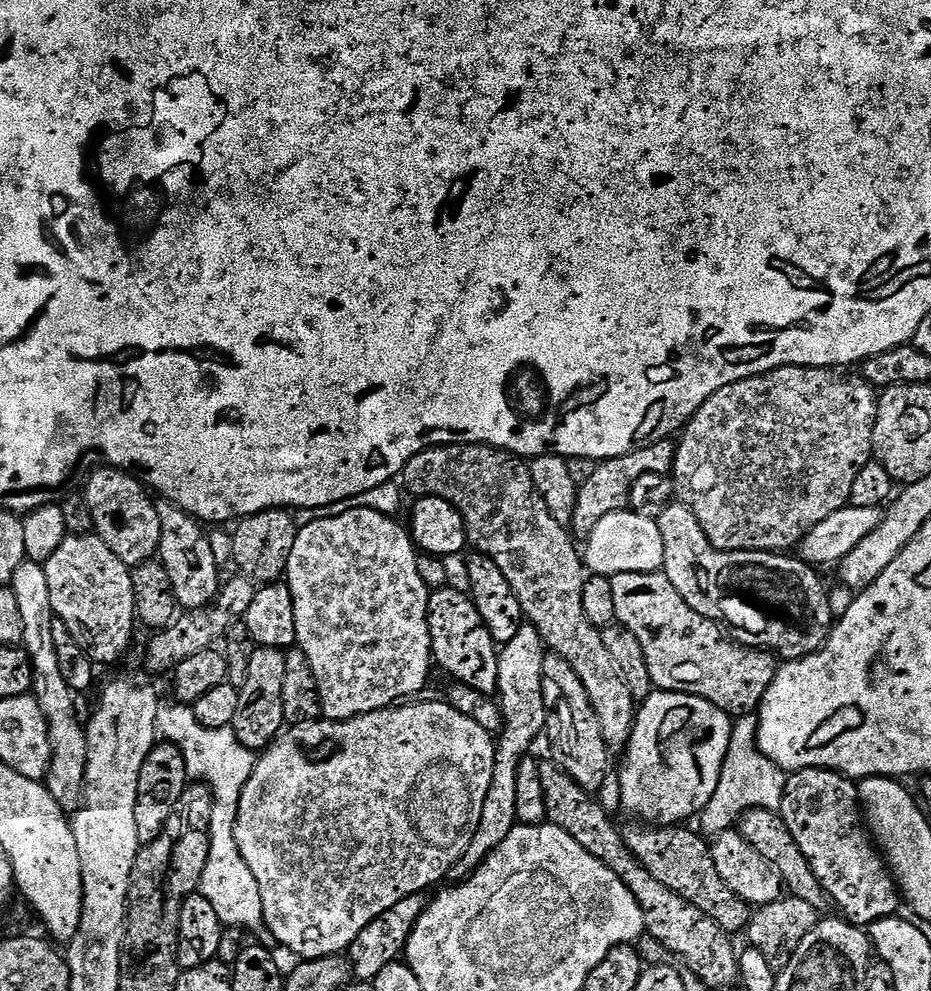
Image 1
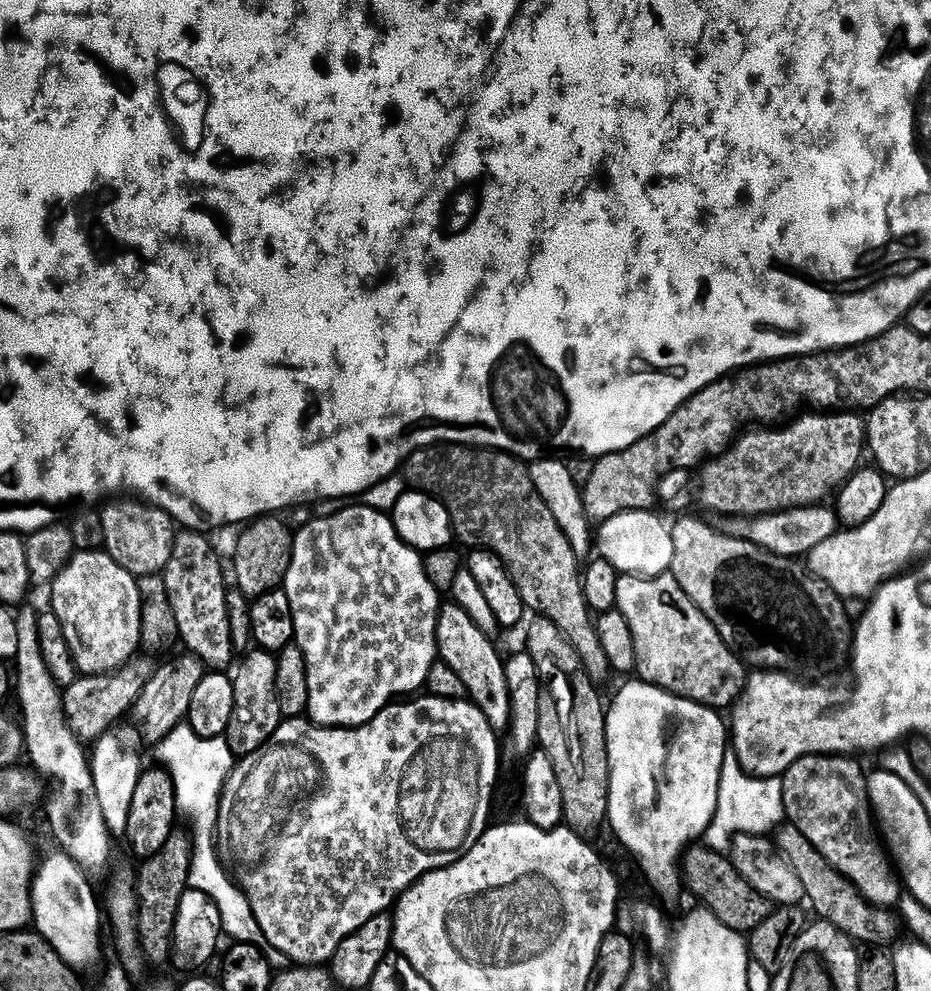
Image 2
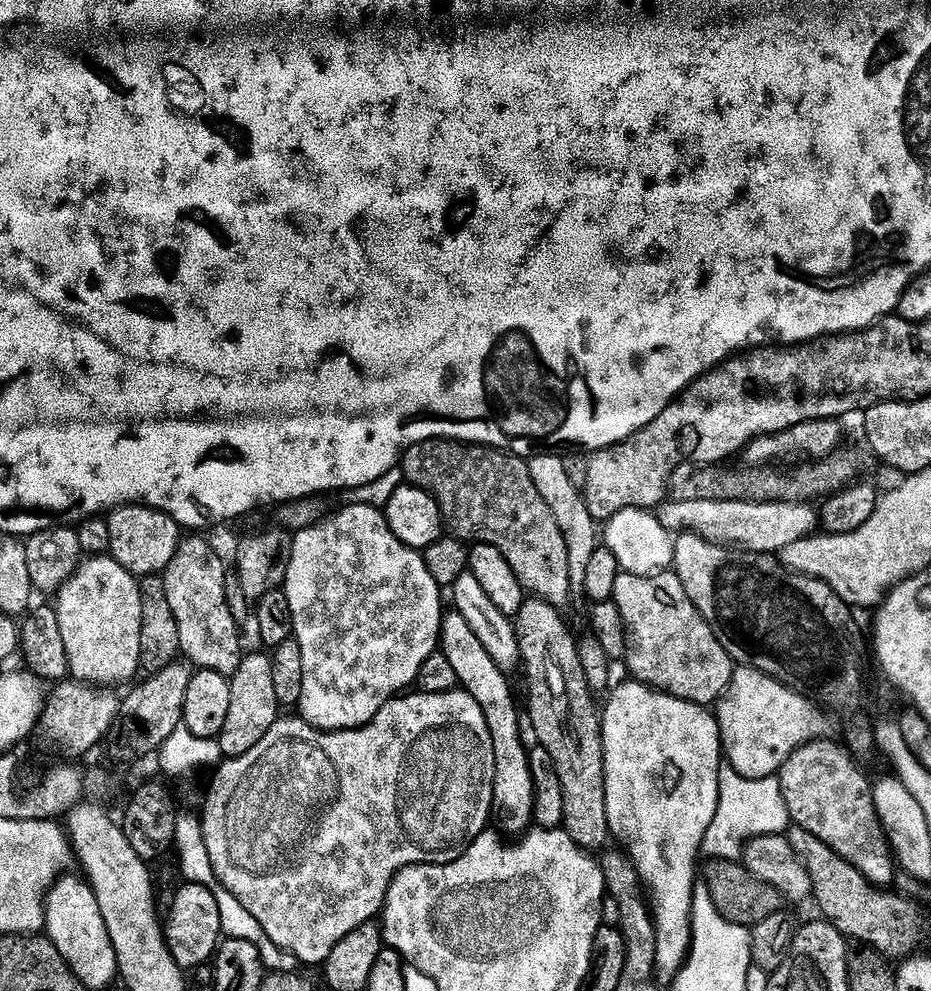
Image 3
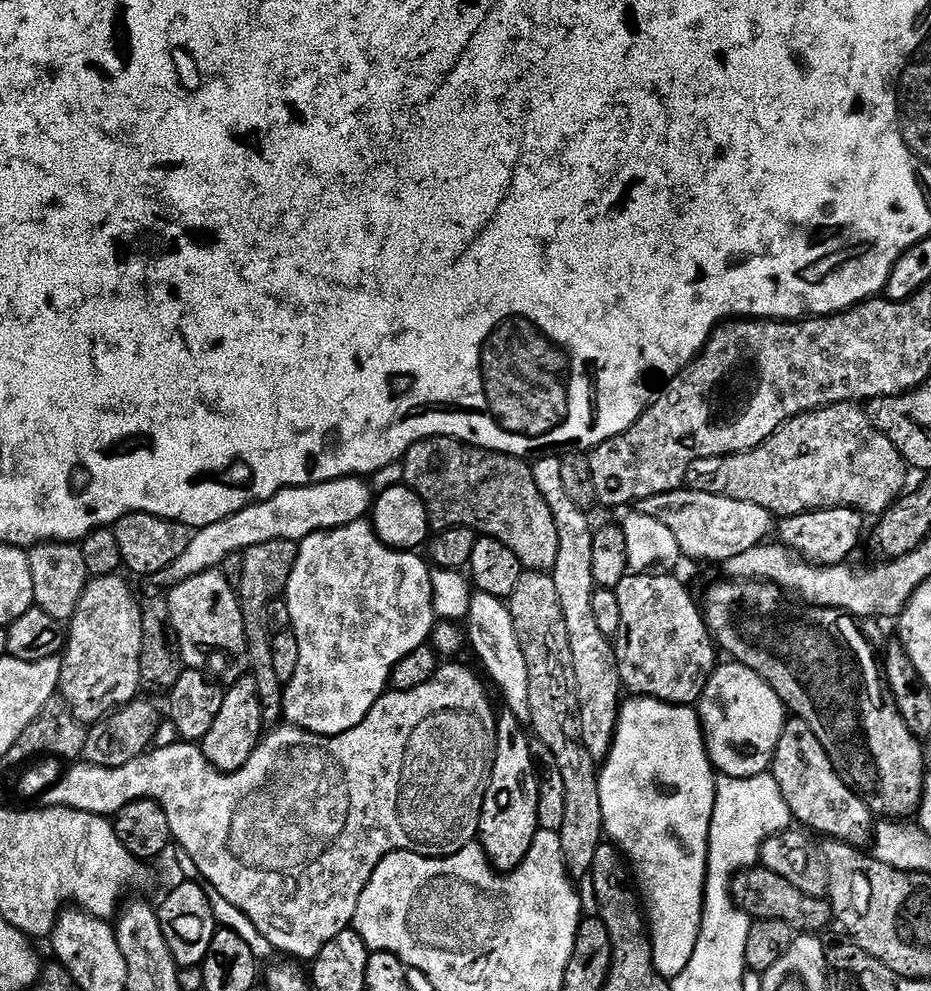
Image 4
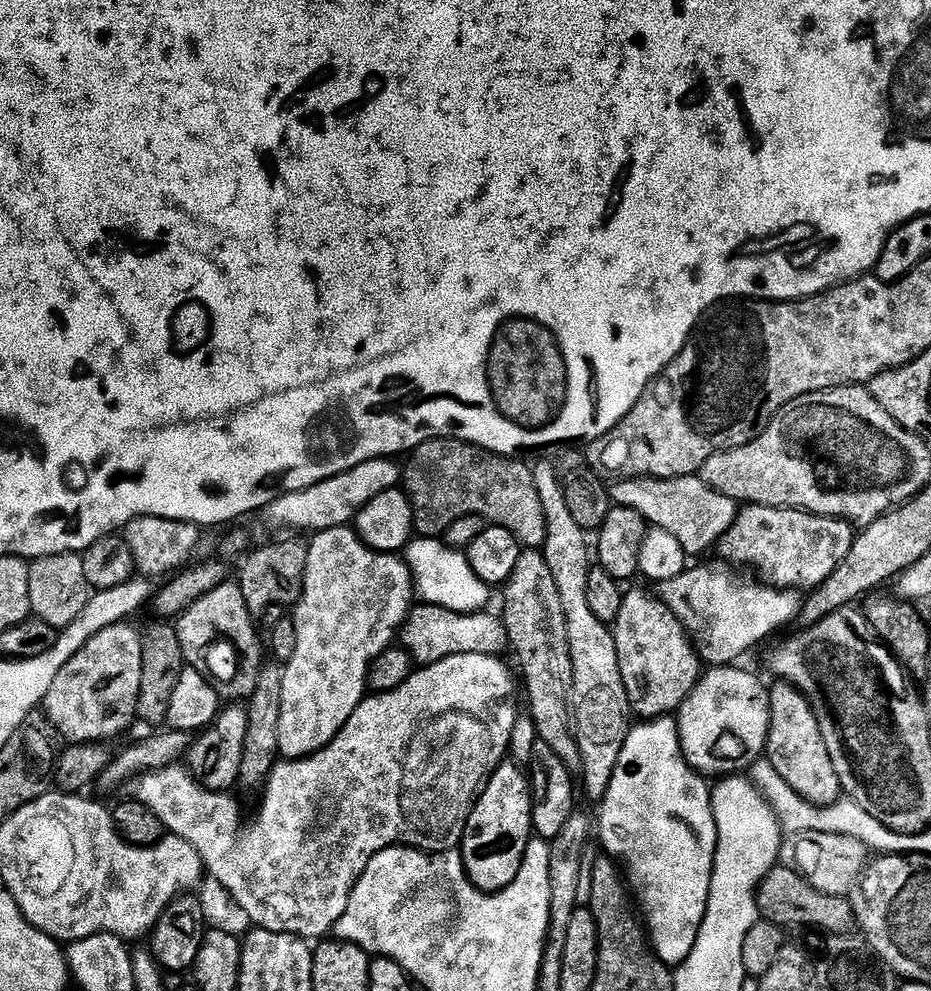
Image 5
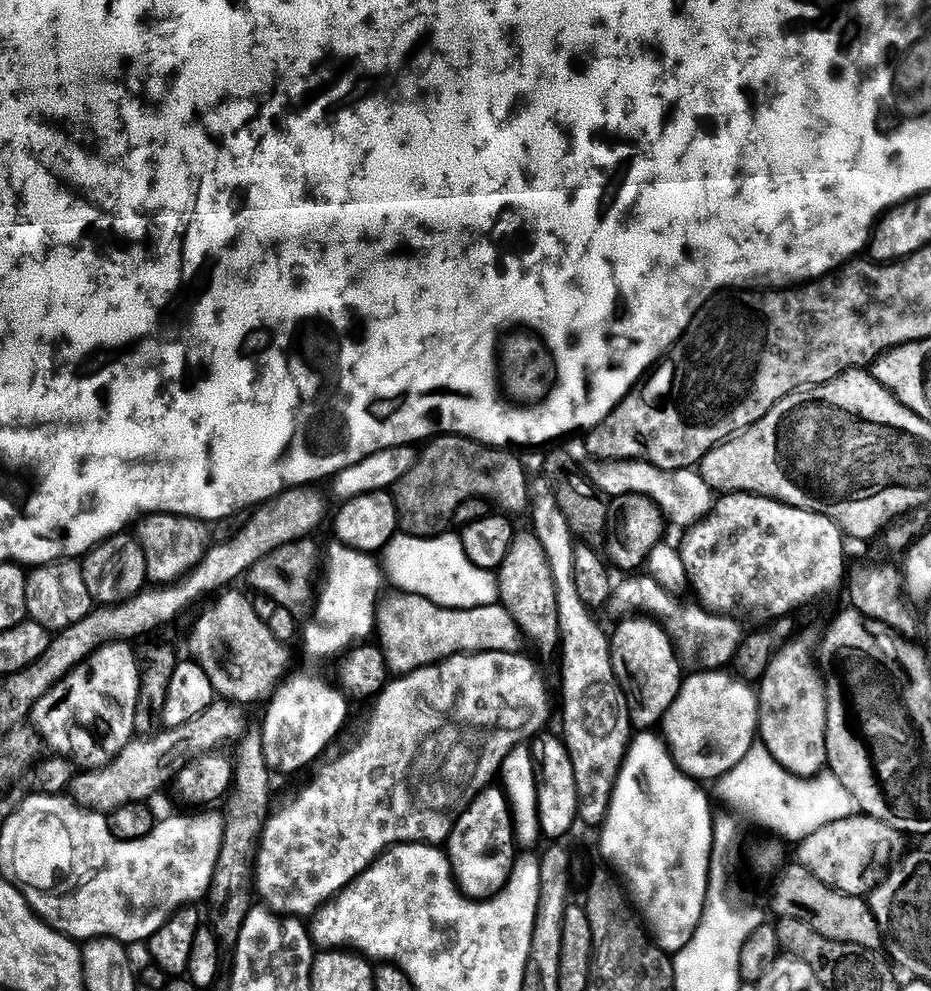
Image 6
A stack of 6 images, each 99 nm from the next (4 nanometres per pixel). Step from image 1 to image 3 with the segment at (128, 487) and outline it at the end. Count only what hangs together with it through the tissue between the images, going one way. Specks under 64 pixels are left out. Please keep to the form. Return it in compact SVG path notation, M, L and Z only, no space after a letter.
M125 506L113 508L106 519L110 526L110 555L131 576L154 576L168 569L182 539L182 529L174 518L156 508Z

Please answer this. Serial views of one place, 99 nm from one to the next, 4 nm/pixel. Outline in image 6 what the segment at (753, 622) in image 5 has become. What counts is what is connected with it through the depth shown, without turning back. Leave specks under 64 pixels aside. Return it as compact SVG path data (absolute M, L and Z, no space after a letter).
M632 574L615 585L606 612L615 618L632 618L643 614L664 627L664 633L672 640L681 665L692 672L718 672L733 663L742 641L742 631L730 616L718 616L703 606L683 608L675 595L662 588L649 574Z

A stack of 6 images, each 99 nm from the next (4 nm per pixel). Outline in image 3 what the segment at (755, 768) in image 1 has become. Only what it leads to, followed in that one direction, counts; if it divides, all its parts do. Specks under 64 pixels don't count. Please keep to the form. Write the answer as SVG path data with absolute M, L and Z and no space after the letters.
M724 762L720 766L720 801L718 810L714 814L714 822L710 822L710 830L704 835L704 846L702 849L705 857L712 856L716 860L739 861L744 854L744 845L755 836L776 836L787 833L790 827L786 802L782 798L780 782L776 776L767 776L761 780L742 778L731 764Z

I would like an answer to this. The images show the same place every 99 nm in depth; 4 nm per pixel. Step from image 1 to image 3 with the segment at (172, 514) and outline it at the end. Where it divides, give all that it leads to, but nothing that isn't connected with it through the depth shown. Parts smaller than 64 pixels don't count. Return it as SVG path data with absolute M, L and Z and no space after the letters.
M184 538L162 575L166 582L166 598L170 598L174 618L178 618L181 653L189 656L187 659L197 669L214 670L231 678L238 670L242 651L240 632L236 629L236 620L228 605L228 592L224 589L223 558L206 541Z

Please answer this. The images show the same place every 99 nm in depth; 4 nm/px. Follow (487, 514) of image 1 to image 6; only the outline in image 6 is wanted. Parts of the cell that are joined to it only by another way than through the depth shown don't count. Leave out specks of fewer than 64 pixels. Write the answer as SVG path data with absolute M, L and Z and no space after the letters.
M437 436L425 448L428 449L419 453L410 474L402 477L394 489L398 518L404 522L404 527L412 531L429 532L431 536L445 535L449 531L448 523L451 525L455 521L457 512L463 509L468 500L486 500L495 507L497 504L500 507L497 509L509 513L520 512L523 508L525 511L529 507L530 476L524 473L523 462L512 453L515 451L490 448L487 444L479 444L464 436Z

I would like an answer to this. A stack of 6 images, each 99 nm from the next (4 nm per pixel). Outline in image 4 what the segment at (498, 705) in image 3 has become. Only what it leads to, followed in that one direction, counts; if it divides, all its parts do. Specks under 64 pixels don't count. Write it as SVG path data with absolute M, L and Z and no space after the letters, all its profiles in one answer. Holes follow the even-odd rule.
M507 710L496 717L496 757L492 780L484 791L482 818L478 843L497 872L512 872L519 866L534 842L538 822L538 764L532 761L532 744L529 733L517 716ZM526 732L526 733L524 733ZM532 743L532 744L531 744Z

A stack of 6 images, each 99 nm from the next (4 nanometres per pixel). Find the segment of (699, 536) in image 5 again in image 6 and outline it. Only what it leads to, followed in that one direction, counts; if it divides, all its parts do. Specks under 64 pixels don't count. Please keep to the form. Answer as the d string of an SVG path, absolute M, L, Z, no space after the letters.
M643 459L620 461L591 461L586 472L589 480L607 497L646 495L655 501L669 523L676 524L680 530L687 530L707 515L714 503L714 493L700 476L699 471L683 468L682 470L664 471Z

